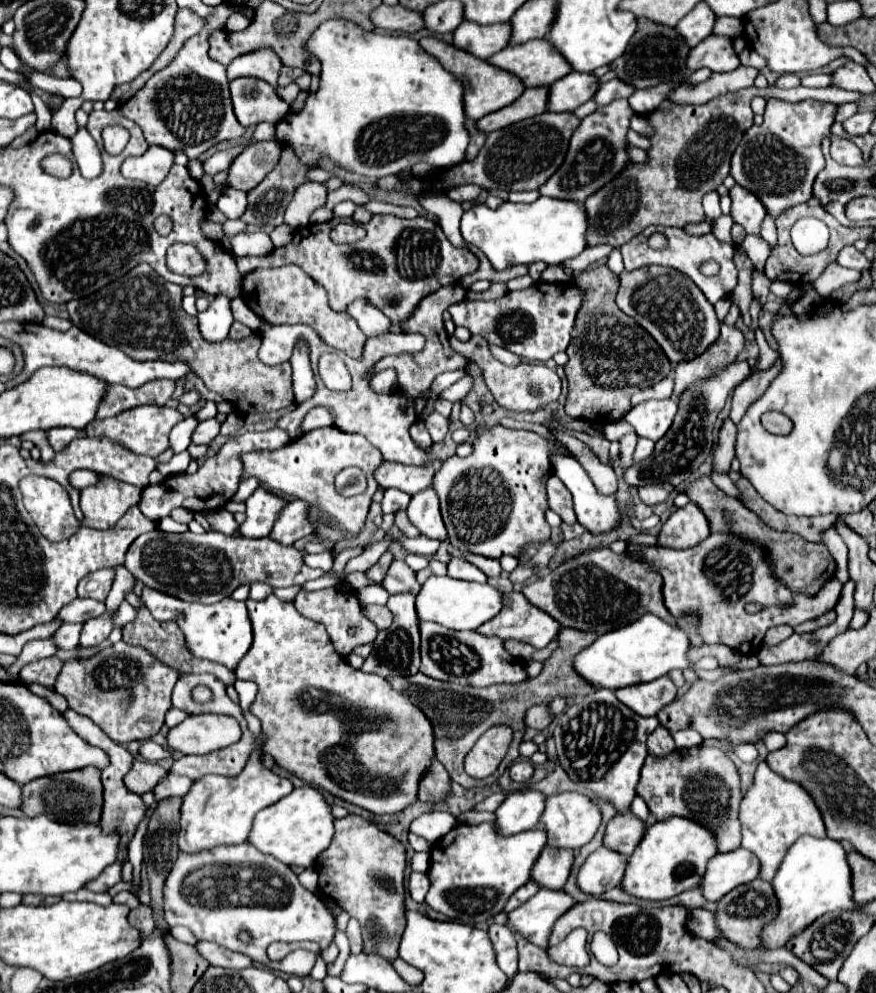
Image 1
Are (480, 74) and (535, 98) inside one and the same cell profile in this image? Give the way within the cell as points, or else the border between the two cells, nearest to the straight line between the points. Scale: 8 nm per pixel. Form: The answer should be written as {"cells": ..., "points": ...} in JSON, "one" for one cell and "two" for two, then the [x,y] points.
{"cells":"two","points":[[476,122],[482,119],[482,117],[516,101],[525,91],[525,88]]}

